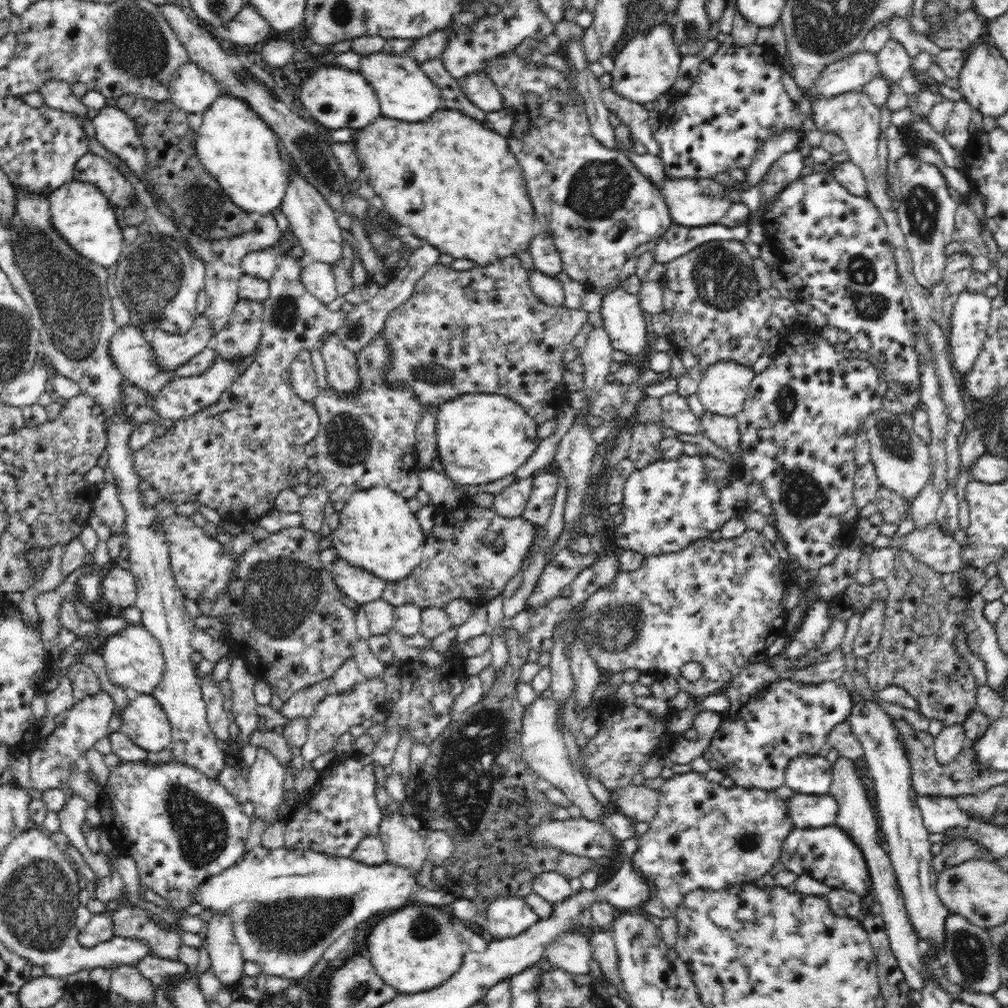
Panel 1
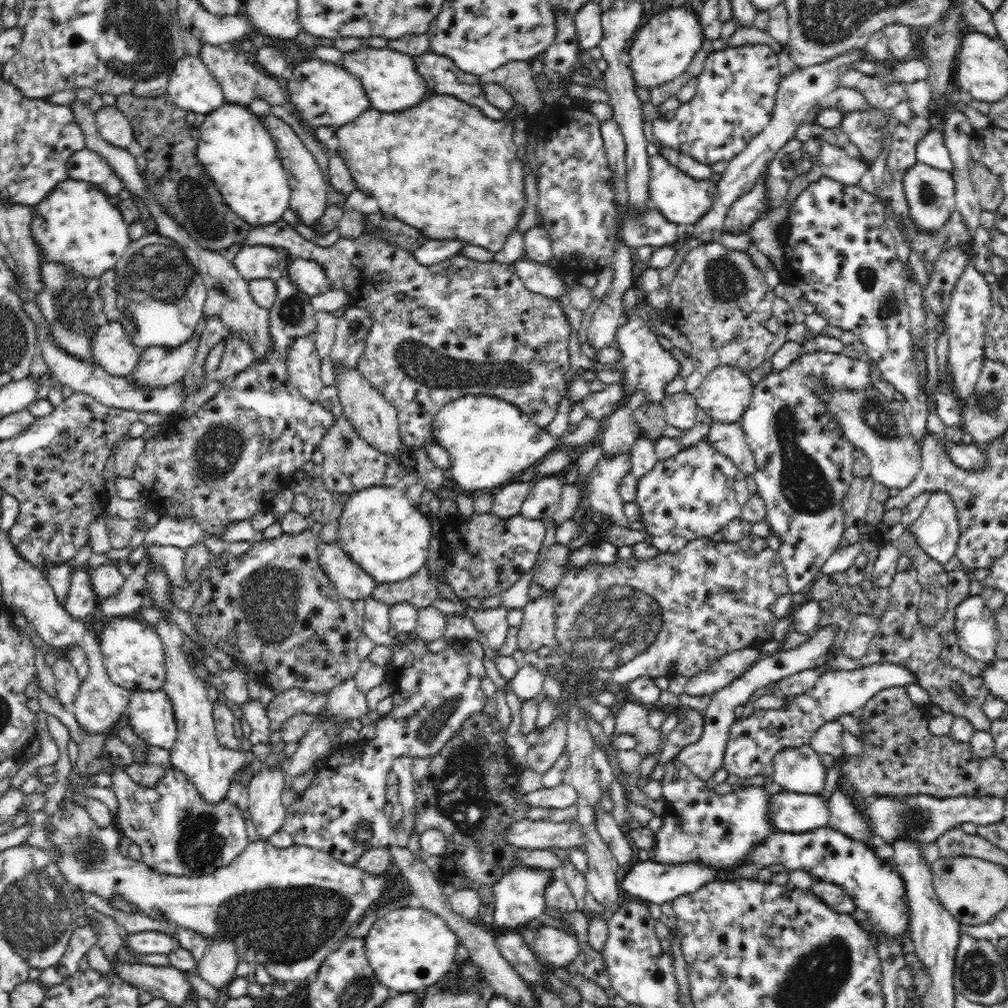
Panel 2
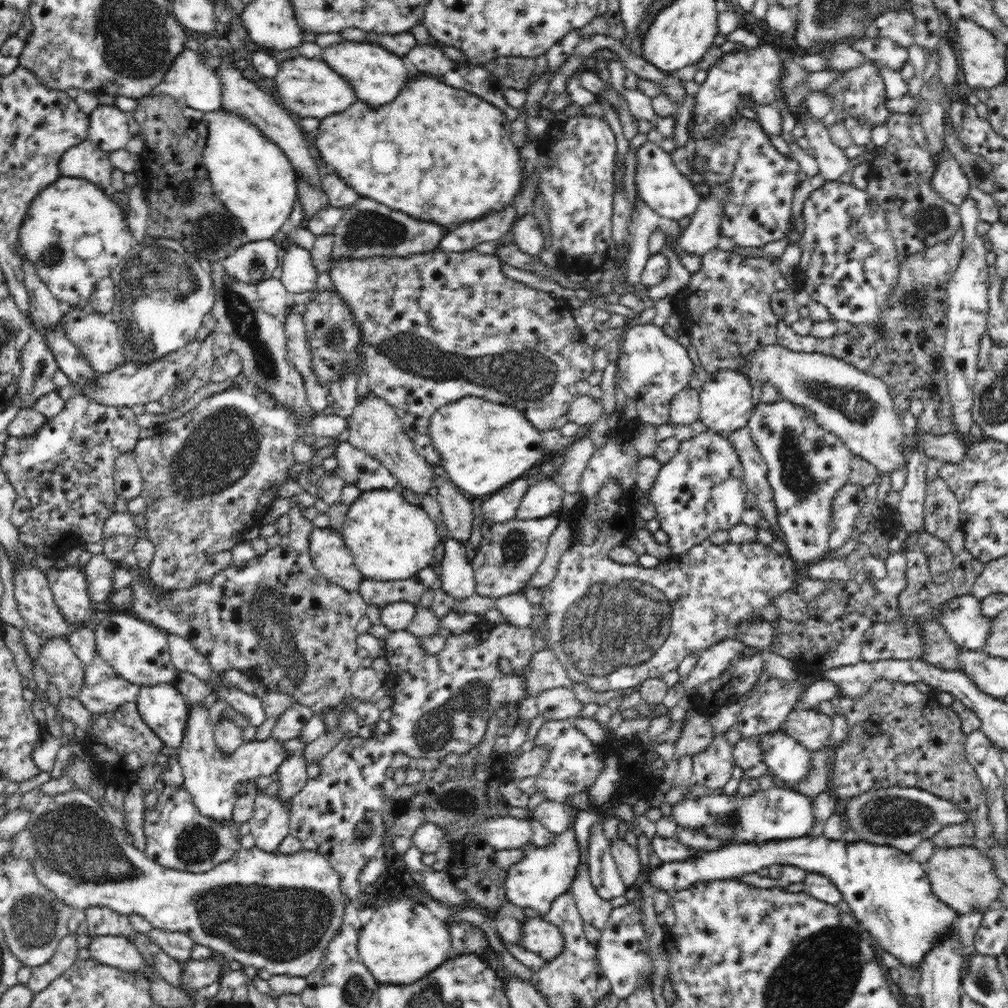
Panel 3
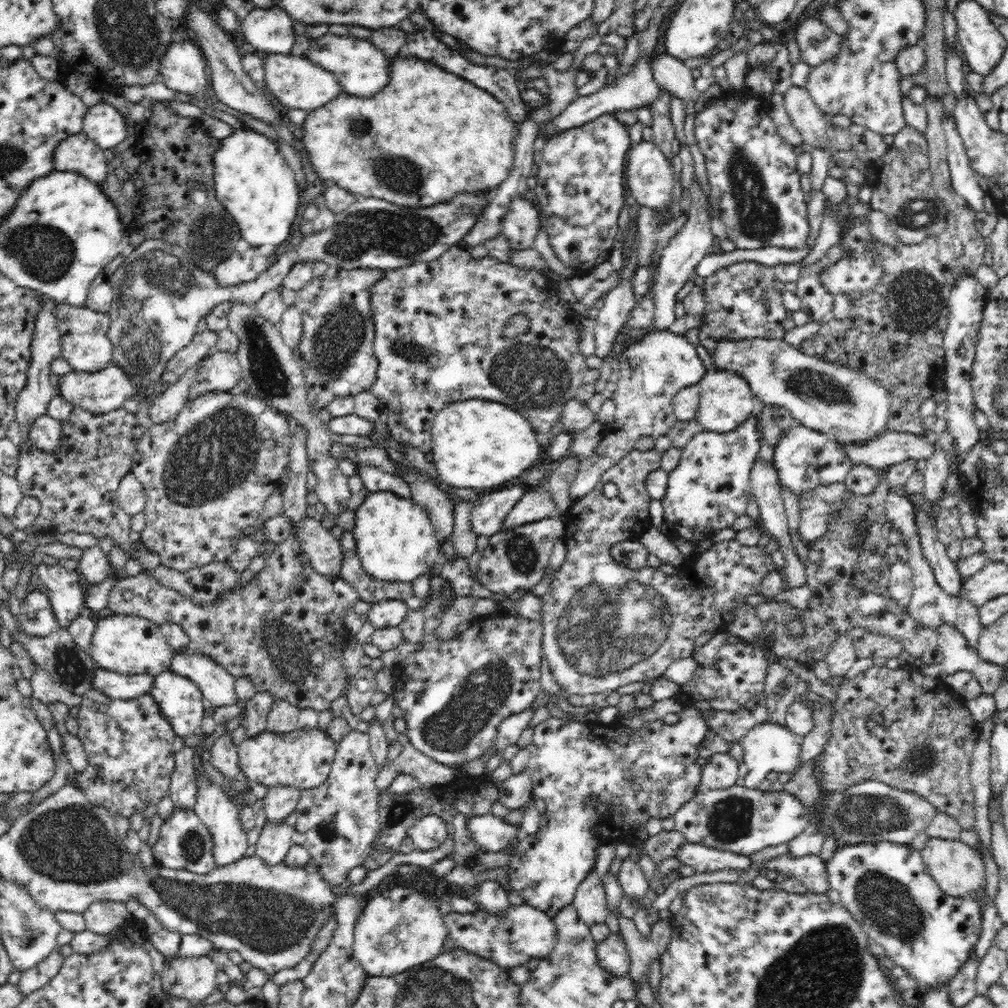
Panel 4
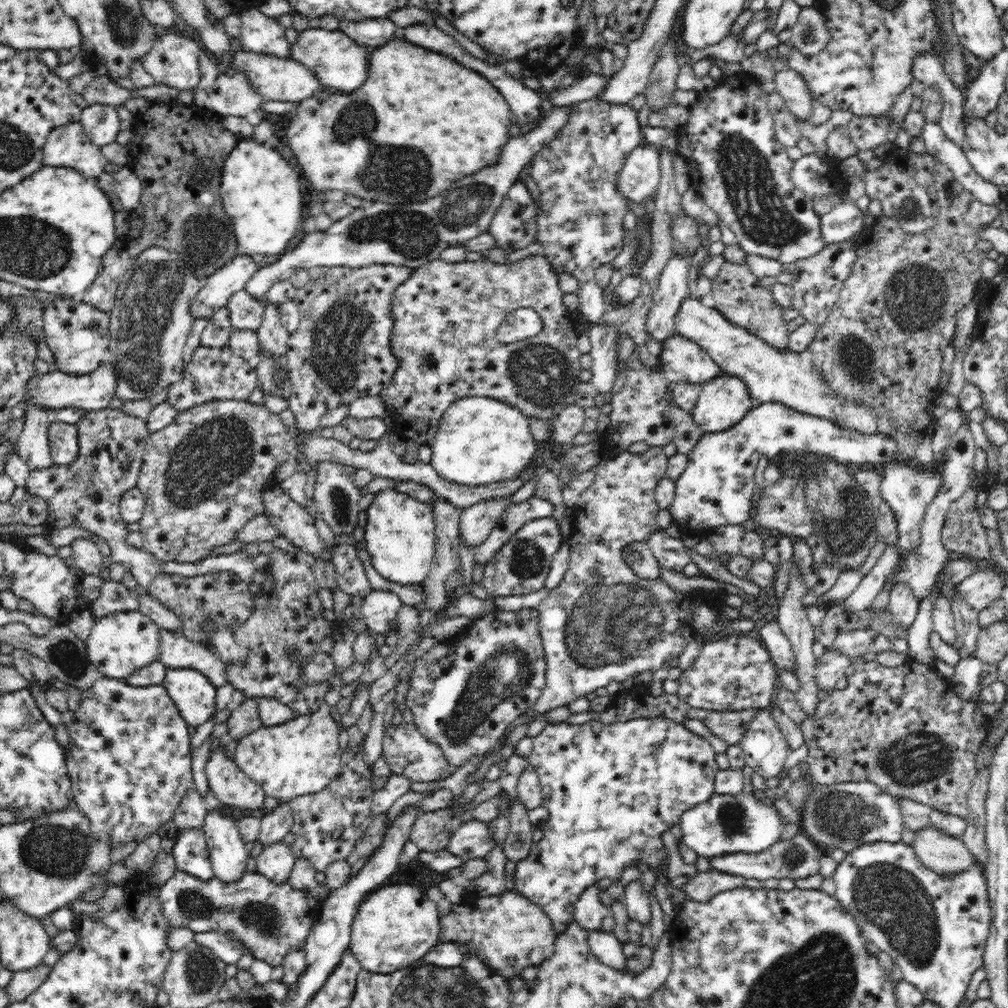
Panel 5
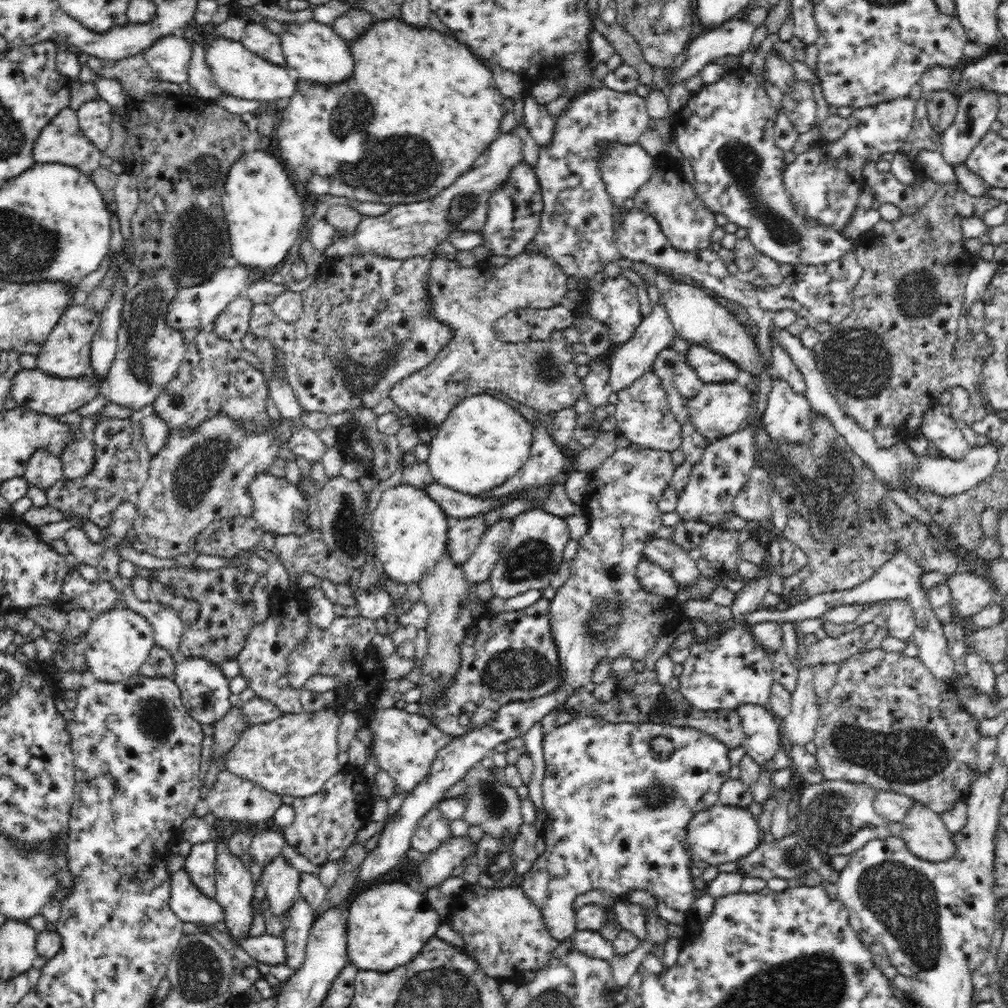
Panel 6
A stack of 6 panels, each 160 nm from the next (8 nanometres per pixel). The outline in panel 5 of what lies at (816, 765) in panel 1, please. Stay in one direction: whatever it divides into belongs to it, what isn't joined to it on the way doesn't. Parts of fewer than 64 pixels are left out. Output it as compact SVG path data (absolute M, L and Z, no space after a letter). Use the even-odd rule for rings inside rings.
M766 709L758 710L739 746L744 752L745 764L762 778L776 776L792 751Z

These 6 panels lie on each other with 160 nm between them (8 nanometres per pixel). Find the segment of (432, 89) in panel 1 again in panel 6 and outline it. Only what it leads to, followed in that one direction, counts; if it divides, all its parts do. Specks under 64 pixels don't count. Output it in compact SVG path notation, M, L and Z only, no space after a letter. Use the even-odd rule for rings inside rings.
M315 20L286 25L286 30L279 34L281 47L287 66L300 79L333 85L347 81L352 76L355 60L351 53L351 42L342 38L330 25Z

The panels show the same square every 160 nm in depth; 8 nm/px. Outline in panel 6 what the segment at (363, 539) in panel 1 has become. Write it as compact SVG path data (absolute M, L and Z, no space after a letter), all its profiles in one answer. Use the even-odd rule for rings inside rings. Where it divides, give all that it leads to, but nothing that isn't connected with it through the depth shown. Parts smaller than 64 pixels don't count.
M398 485L384 490L376 508L368 515L371 543L384 574L404 585L419 583L447 548L447 514L422 489Z

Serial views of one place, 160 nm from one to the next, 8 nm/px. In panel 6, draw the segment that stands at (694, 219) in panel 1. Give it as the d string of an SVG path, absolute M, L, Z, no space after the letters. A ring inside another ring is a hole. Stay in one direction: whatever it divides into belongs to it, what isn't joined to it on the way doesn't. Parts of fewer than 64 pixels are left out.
M637 143L628 146L612 144L604 150L604 158L599 161L600 171L602 171L602 179L606 184L606 189L608 189L608 193L614 199L616 205L622 206L626 200L632 199L638 194L640 188L644 187L648 180L651 180L654 170L657 169L656 161Z

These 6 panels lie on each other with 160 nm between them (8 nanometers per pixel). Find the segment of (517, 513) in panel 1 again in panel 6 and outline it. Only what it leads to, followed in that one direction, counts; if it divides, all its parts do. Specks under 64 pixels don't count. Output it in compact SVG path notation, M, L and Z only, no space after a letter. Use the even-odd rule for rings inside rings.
M486 514L458 519L456 524L448 529L447 552L456 564L463 564L472 556L474 550L488 530L485 523Z

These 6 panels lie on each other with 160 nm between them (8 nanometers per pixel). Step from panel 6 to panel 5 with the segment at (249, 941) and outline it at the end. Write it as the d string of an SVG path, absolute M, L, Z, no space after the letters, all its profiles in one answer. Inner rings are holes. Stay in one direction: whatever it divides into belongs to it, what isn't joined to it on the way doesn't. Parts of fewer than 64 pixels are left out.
M208 931L205 933L195 933L193 942L200 948L206 948L214 953L220 961L224 963L235 964L240 960L242 954L246 954L246 947L240 941L226 937L222 932Z

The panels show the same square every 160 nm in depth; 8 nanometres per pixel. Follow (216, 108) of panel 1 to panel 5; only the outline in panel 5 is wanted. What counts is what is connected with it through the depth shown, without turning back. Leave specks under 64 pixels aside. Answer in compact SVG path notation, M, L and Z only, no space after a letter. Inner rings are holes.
M241 139L225 159L220 193L234 226L240 253L274 257L286 252L290 240L302 229L302 181L272 143Z

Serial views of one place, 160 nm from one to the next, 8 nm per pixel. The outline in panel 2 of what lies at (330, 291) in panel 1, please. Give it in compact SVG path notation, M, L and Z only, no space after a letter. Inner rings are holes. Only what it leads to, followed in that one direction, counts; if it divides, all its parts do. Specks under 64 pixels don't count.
M294 258L294 262L288 266L288 276L302 292L311 297L334 289L324 268L312 260Z

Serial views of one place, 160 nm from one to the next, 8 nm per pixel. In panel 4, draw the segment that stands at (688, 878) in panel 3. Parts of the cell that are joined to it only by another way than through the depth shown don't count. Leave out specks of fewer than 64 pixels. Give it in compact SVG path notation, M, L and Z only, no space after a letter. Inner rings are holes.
M880 841L879 843L862 843L862 844L848 844L842 847L837 847L832 856L828 860L824 860L824 866L829 876L829 883L831 889L838 891L840 895L841 904L847 908L852 916L863 926L864 932L872 943L883 946L886 955L889 956L898 966L902 966L905 972L916 980L919 988L925 990L938 986L938 984L947 984L948 980L958 972L959 966L968 960L968 954L974 950L976 942L978 942L978 934L980 934L980 926L982 926L982 914L980 906L973 898L952 898L947 896L934 882L931 874L927 871L926 865L921 858L920 851L913 849L910 845L896 844L888 841Z

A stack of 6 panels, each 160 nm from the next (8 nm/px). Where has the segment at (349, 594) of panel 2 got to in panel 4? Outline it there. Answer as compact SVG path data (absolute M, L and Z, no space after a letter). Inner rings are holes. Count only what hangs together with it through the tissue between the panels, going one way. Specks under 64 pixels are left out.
M304 517L295 528L298 542L312 568L320 575L338 577L343 563L342 544L330 527L324 528L317 518Z

